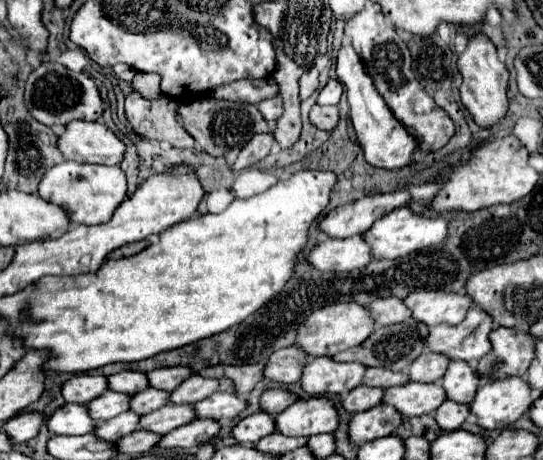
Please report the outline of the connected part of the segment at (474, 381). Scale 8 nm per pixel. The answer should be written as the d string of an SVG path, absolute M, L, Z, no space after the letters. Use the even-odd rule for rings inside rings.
M451 361L447 373L443 375L443 387L447 391L447 399L455 399L457 403L471 405L477 387L479 387L479 375L473 367L465 361Z

